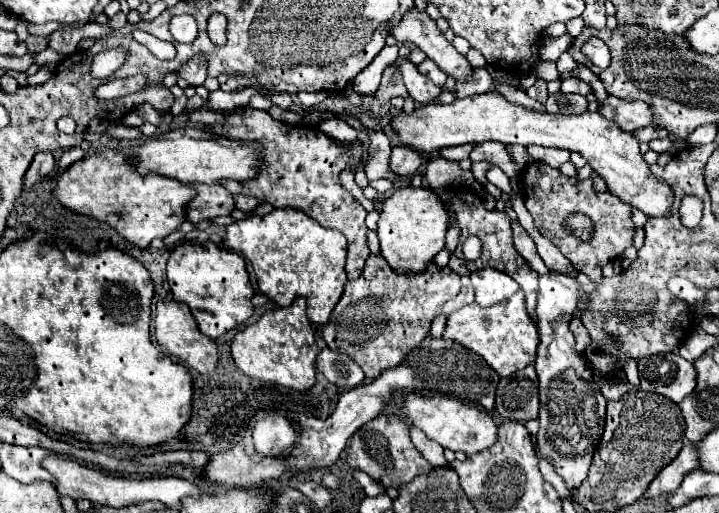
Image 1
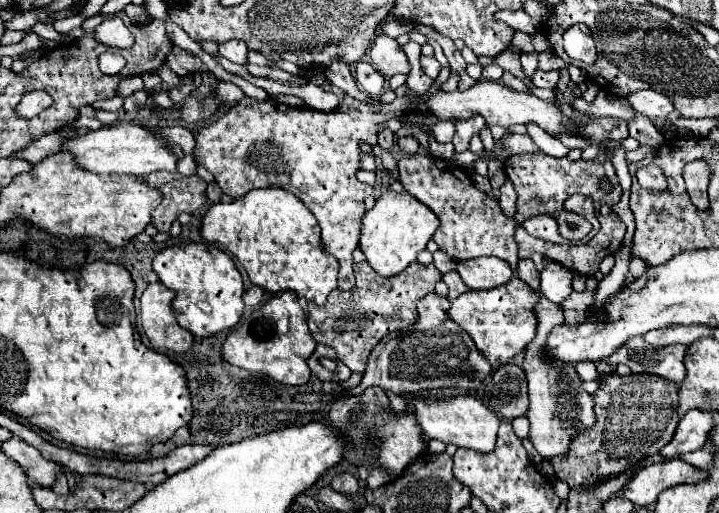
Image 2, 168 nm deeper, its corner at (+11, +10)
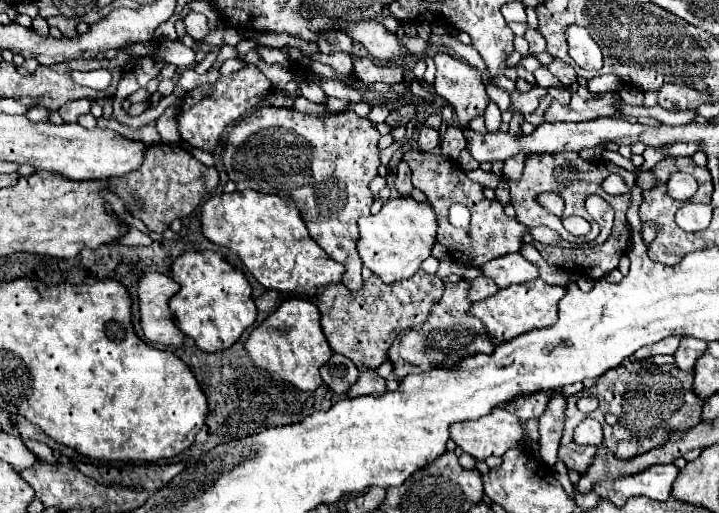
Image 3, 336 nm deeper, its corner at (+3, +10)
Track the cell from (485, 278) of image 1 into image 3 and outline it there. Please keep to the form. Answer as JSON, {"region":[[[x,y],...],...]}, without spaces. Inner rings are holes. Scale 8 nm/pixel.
{"region":[[[505,254],[505,256],[489,260],[489,264],[483,266],[481,274],[485,278],[493,280],[499,288],[507,288],[511,284],[535,280],[537,278],[537,266],[527,262],[521,254]]]}

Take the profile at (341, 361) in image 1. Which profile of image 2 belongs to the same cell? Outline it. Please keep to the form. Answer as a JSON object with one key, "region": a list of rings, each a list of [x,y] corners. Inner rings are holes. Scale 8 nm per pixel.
{"region":[[[319,344],[313,352],[313,356],[307,360],[307,366],[311,368],[313,376],[317,376],[321,382],[343,382],[351,376],[351,370],[337,358],[333,348]]]}

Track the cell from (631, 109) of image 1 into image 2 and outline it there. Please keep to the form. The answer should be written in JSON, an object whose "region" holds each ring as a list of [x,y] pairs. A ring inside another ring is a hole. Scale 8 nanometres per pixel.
{"region":[[[651,88],[633,92],[631,96],[627,96],[627,102],[633,106],[635,112],[645,114],[649,118],[667,116],[667,114],[673,112],[673,102],[669,100],[669,96],[665,96],[661,92],[655,92]]]}

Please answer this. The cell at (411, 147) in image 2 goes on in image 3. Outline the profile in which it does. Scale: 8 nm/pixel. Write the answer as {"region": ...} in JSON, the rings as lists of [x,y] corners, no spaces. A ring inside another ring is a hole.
{"region":[[[421,126],[419,130],[419,138],[417,138],[417,146],[421,152],[433,152],[439,144],[439,132],[427,126]]]}

